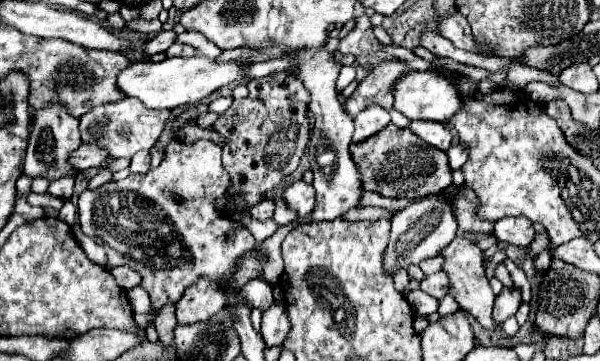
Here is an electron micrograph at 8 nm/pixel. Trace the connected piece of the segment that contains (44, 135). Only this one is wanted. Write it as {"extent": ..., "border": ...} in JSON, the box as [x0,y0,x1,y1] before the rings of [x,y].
{"extent":[24,104,80,180],"border":[[[46,104],[44,108],[38,108],[32,116],[32,128],[30,128],[30,140],[24,156],[24,174],[28,176],[46,176],[50,180],[56,180],[60,176],[76,174],[74,168],[66,162],[68,154],[76,150],[80,142],[80,130],[78,130],[78,118],[70,116],[68,108],[62,104]]]}

